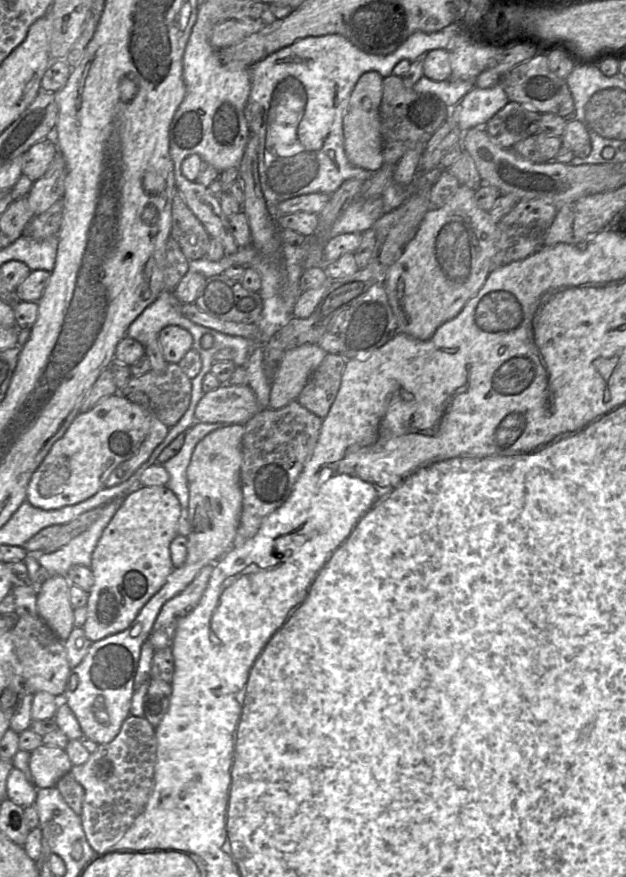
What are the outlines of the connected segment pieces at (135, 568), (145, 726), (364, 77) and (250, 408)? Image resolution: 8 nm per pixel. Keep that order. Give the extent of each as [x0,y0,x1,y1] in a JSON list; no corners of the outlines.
[[83,485,182,642],[70,715,157,853],[343,71,384,172],[195,385,258,425]]

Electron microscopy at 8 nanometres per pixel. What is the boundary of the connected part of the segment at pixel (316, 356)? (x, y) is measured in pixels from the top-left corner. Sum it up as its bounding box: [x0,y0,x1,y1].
[269,344,325,409]

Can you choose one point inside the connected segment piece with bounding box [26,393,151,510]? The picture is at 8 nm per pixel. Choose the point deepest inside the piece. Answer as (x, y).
(76, 467)

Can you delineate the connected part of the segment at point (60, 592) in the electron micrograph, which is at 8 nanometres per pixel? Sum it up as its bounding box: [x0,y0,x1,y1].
[37,576,74,641]

